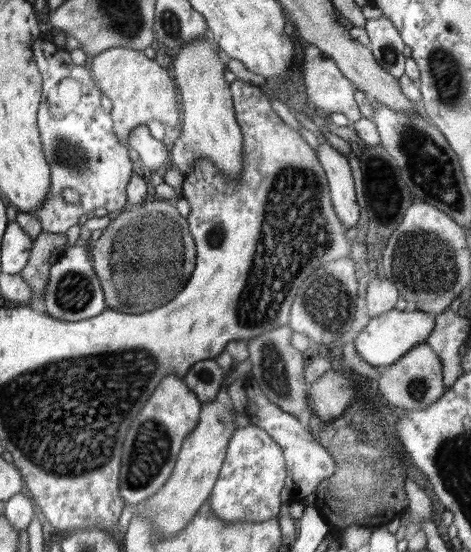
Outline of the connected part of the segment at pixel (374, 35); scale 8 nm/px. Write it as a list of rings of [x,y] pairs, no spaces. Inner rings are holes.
[[[386,17],[366,19],[364,26],[374,60],[388,72],[399,79],[404,74],[404,41],[392,21]]]

